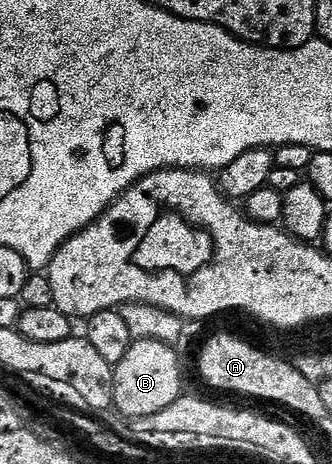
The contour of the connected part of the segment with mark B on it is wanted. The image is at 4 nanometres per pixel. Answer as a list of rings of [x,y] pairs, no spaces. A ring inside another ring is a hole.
[[[142,339],[134,340],[133,344],[127,350],[124,358],[114,366],[112,402],[115,411],[120,411],[127,419],[138,417],[148,417],[150,414],[160,413],[175,402],[180,395],[183,395],[182,388],[182,368],[178,351],[173,345],[165,342]]]

